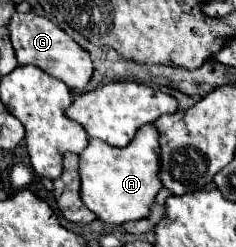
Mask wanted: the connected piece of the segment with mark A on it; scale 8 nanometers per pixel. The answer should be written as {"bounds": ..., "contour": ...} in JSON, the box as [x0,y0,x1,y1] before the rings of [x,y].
{"bounds":[79,123,163,223],"contour":[[[155,123],[143,125],[135,139],[119,149],[105,145],[103,141],[89,139],[89,145],[83,149],[79,173],[81,173],[81,197],[85,205],[107,223],[127,223],[137,219],[147,219],[151,213],[151,205],[155,203],[157,193],[163,183],[159,179],[159,129]]]}

